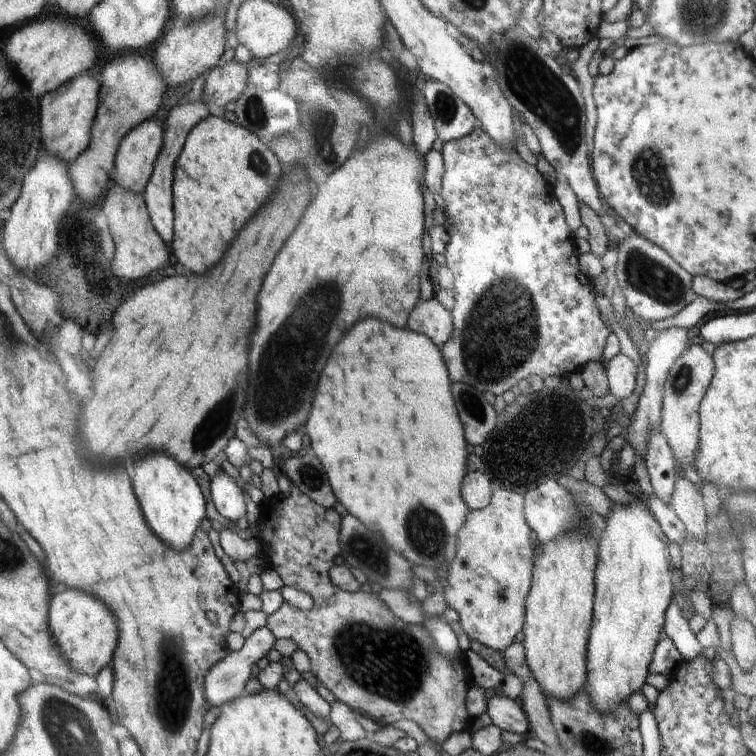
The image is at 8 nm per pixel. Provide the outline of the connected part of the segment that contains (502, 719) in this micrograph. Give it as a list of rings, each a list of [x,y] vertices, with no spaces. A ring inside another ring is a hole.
[[[506,695],[494,696],[486,705],[488,716],[498,728],[520,735],[529,734],[531,727],[519,700]]]

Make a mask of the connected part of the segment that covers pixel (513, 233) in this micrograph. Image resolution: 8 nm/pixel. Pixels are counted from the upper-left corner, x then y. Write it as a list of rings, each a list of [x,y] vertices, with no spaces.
[[[479,123],[475,130],[458,140],[444,142],[441,149],[444,160],[444,172],[442,172],[442,182],[440,184],[440,194],[444,198],[446,219],[443,227],[449,232],[449,242],[444,252],[446,266],[454,276],[454,308],[451,315],[454,325],[454,332],[450,340],[441,346],[440,352],[444,354],[444,360],[448,360],[448,370],[452,372],[452,380],[469,384],[481,393],[492,392],[496,396],[502,395],[508,388],[512,388],[518,380],[536,374],[542,380],[548,376],[564,377],[564,374],[572,374],[578,368],[584,368],[588,362],[603,362],[603,351],[607,346],[606,336],[610,335],[609,326],[604,324],[602,314],[596,306],[596,298],[592,294],[592,280],[582,274],[576,258],[576,248],[570,240],[570,228],[564,222],[564,210],[556,196],[546,188],[544,178],[540,172],[522,160],[514,147],[504,148],[504,144],[492,140],[490,134]]]

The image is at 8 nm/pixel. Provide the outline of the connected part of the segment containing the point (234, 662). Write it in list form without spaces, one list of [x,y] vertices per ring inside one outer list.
[[[267,626],[258,628],[245,639],[239,651],[232,651],[226,660],[212,668],[212,676],[208,676],[208,700],[212,700],[212,706],[224,706],[244,694],[244,686],[252,677],[252,666],[267,656],[275,642],[276,638]]]

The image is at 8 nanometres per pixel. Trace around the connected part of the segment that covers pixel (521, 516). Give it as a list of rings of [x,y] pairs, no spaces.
[[[494,488],[491,503],[484,510],[470,510],[467,522],[459,531],[455,559],[445,567],[444,577],[448,585],[444,589],[444,598],[452,610],[456,610],[462,630],[473,644],[483,644],[498,652],[506,651],[514,642],[516,634],[524,628],[526,622],[527,596],[534,579],[535,567],[532,527],[526,517],[526,496],[512,492],[512,489]]]

